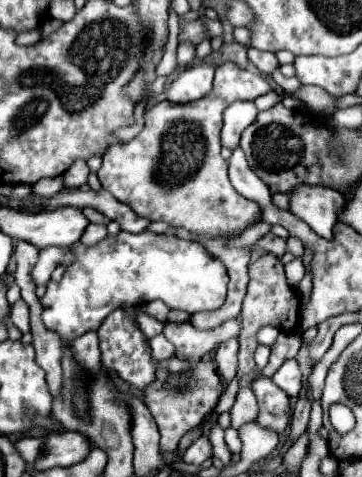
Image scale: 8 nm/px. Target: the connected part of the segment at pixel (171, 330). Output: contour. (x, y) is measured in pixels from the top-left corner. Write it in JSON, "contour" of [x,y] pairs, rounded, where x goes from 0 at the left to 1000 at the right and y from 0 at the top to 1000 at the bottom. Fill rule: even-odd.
{"contour":[[[633,669],[583,694],[533,690],[522,677],[461,677],[450,702],[483,723],[489,748],[506,757],[550,757],[566,740],[594,732],[605,719],[660,706],[666,669]]]}

